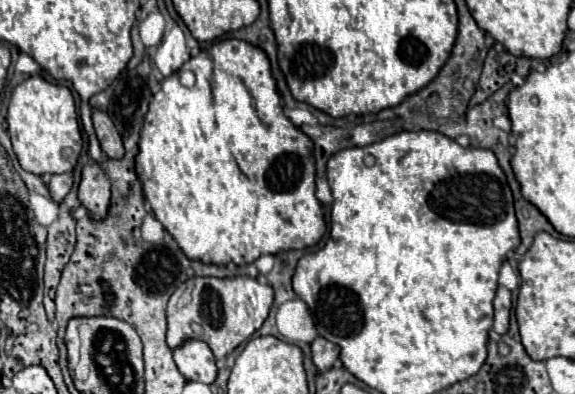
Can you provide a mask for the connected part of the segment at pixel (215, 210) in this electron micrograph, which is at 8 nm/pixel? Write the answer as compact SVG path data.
M224 40L218 42L206 50L202 50L198 56L190 58L182 70L192 70L196 76L196 84L192 88L186 88L180 84L180 74L172 74L162 82L162 90L154 96L148 114L144 118L144 128L138 142L138 154L136 154L136 174L142 180L142 190L146 196L146 202L152 208L154 218L168 230L168 234L176 240L180 250L186 254L188 260L198 260L202 264L220 264L226 266L230 262L242 266L252 264L256 258L264 254L278 254L286 250L304 250L310 246L316 246L320 238L324 236L326 222L322 216L322 208L318 198L314 196L314 156L312 156L312 142L310 138L296 128L286 116L280 106L280 96L276 92L276 82L270 74L270 62L266 54L260 48L254 48L242 40Z

